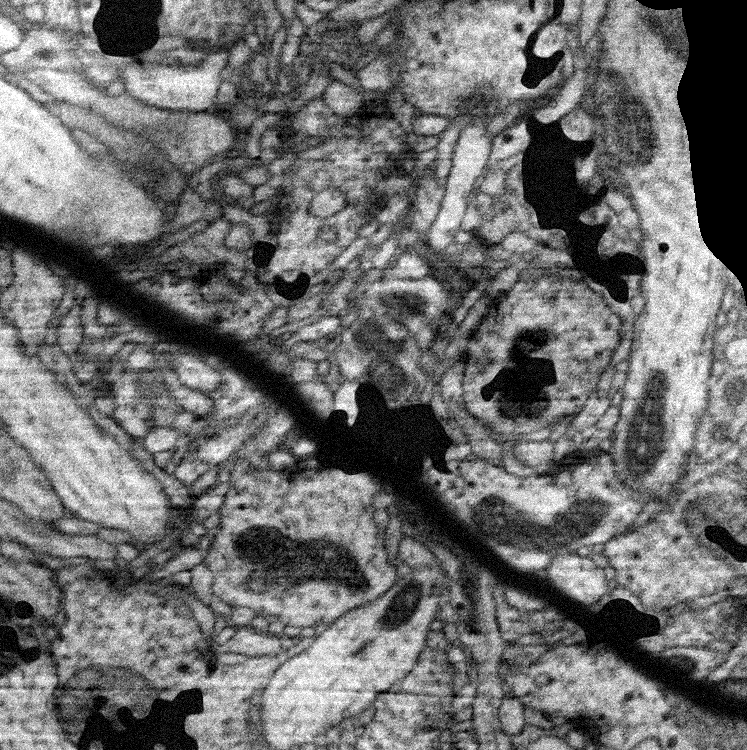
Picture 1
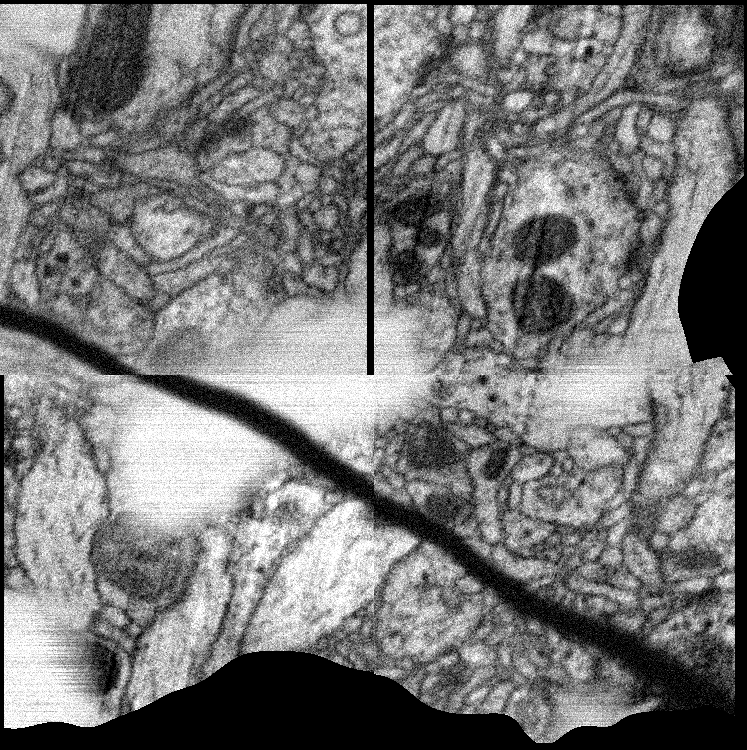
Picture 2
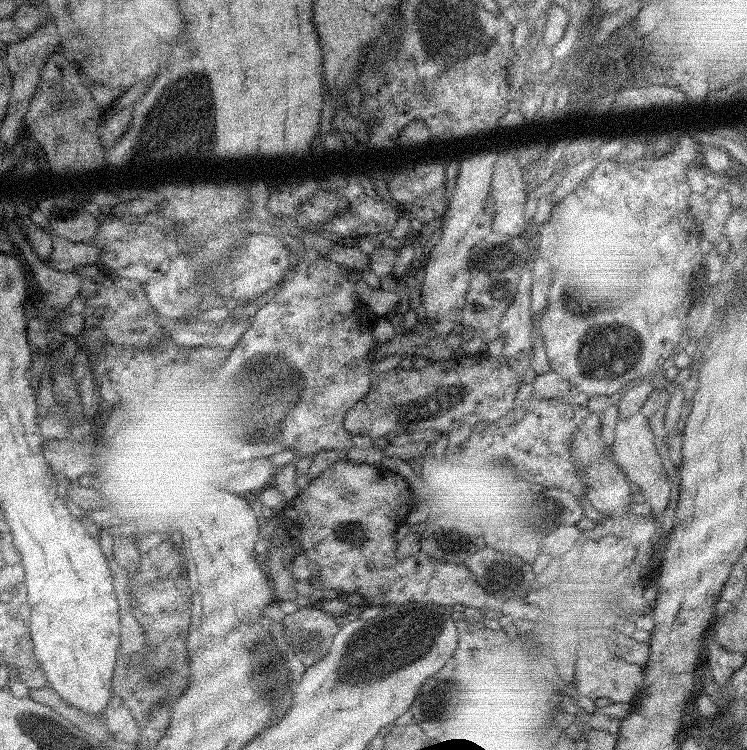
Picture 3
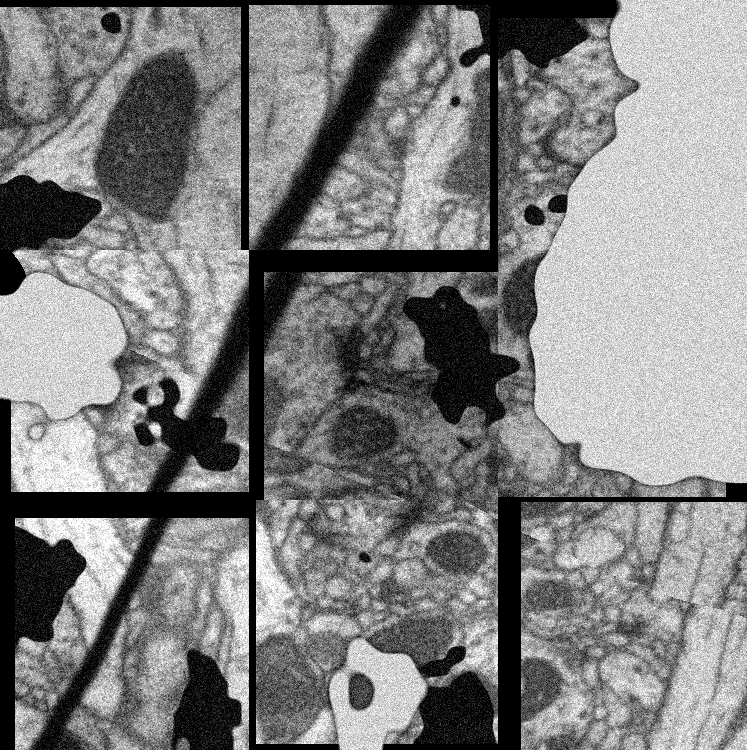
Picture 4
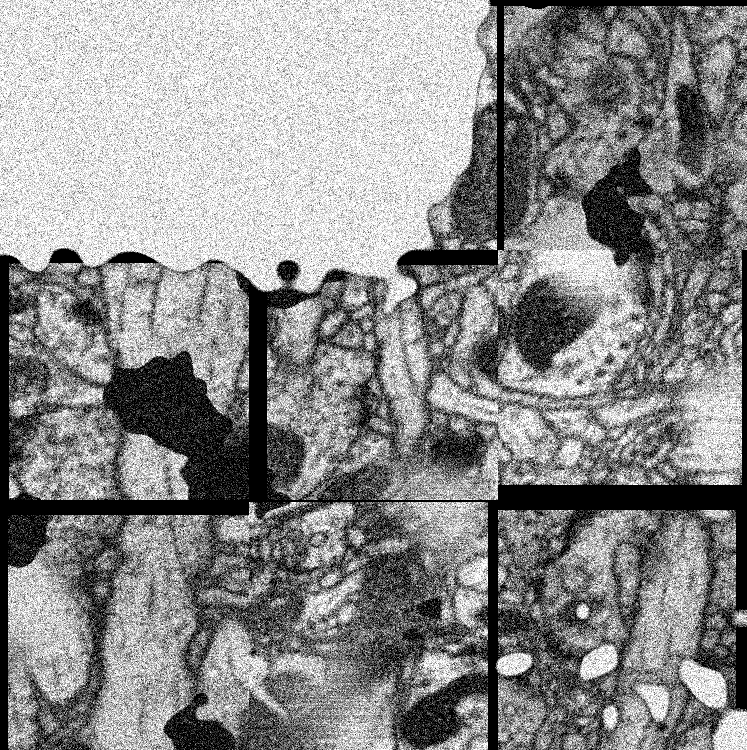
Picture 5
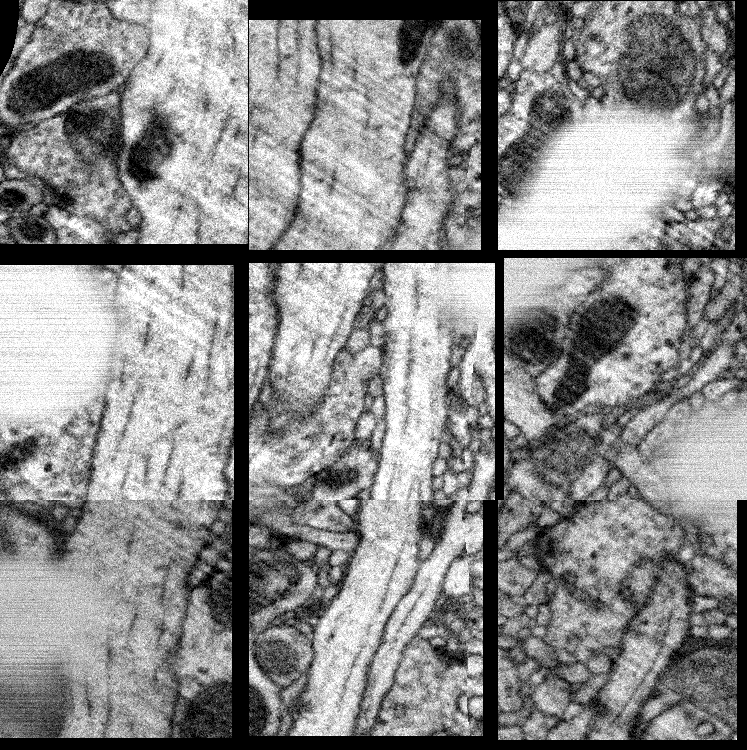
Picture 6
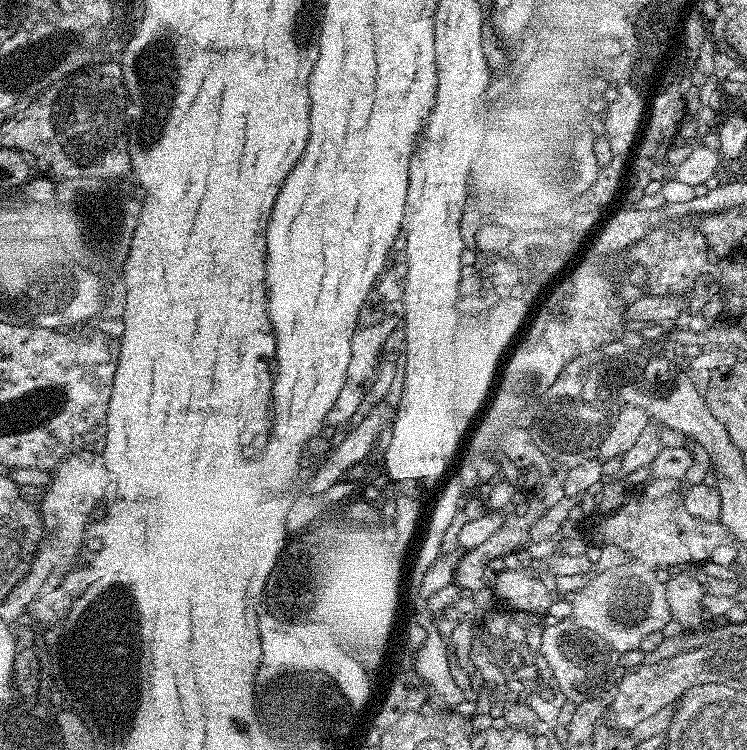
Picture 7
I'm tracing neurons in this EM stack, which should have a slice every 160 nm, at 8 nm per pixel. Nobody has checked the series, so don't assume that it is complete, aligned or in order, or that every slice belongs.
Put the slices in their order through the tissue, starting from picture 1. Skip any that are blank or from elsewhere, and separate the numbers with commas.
1, 2, 3, 4, 5, 6, 7

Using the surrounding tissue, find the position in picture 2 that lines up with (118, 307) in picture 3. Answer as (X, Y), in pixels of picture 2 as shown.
(47, 256)

